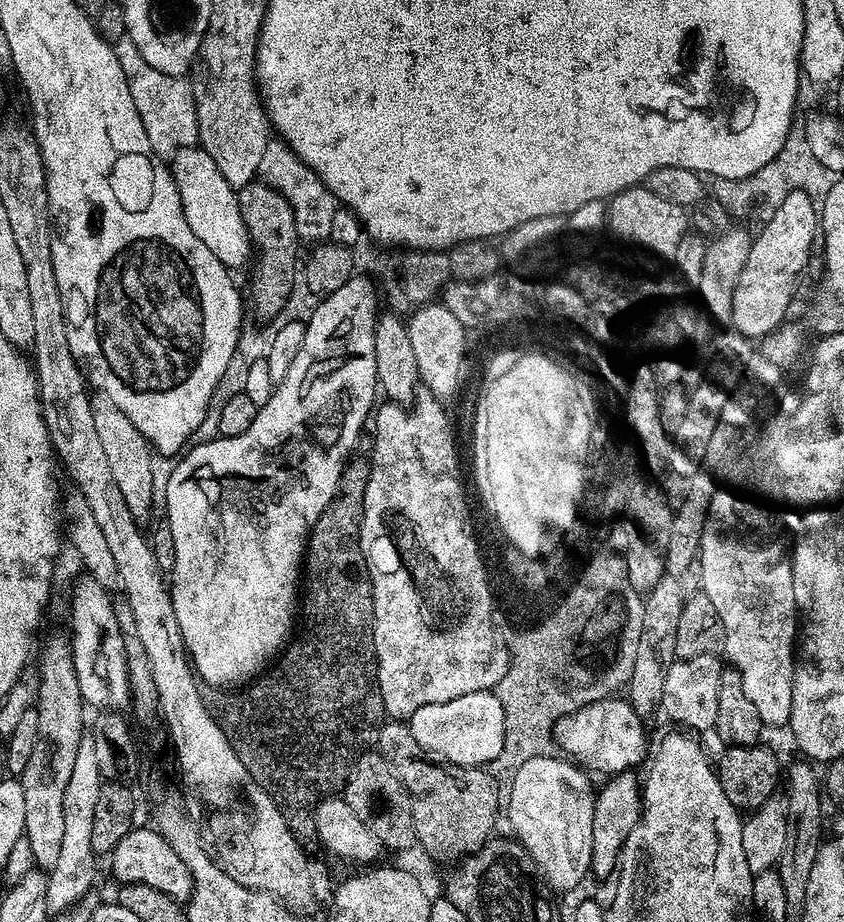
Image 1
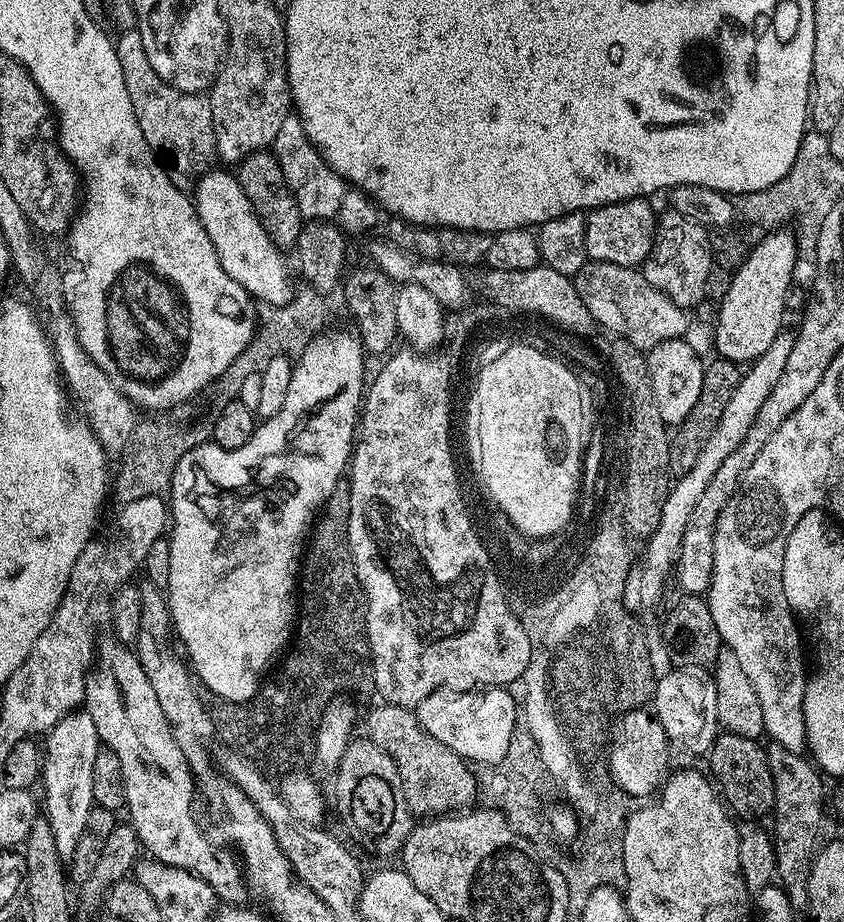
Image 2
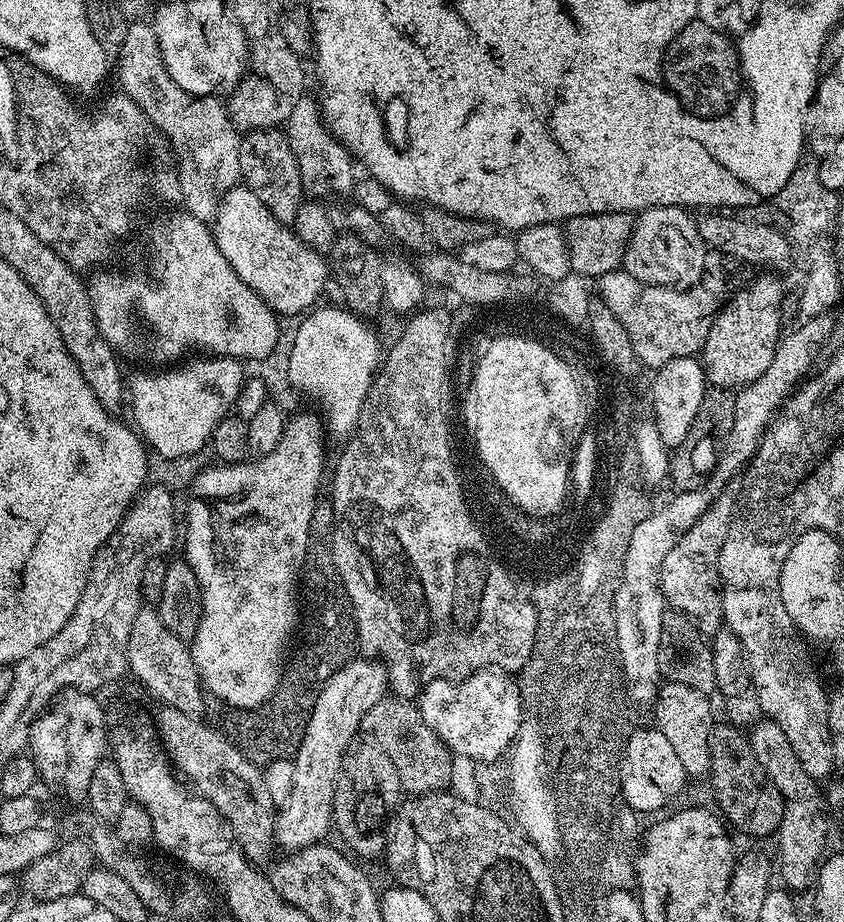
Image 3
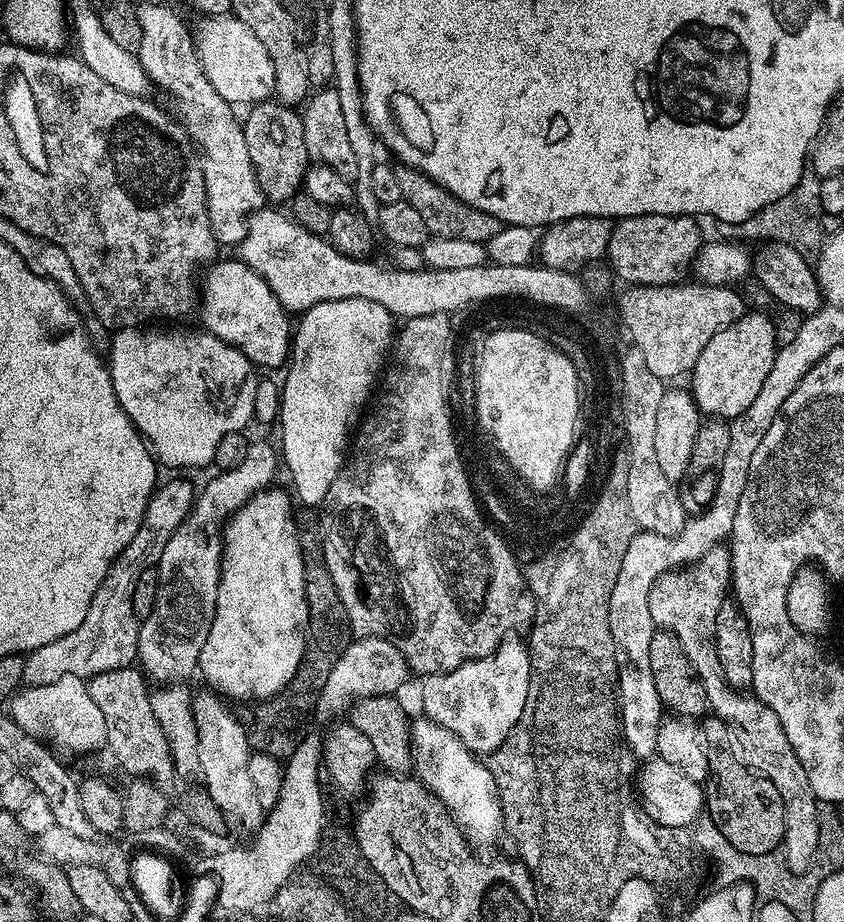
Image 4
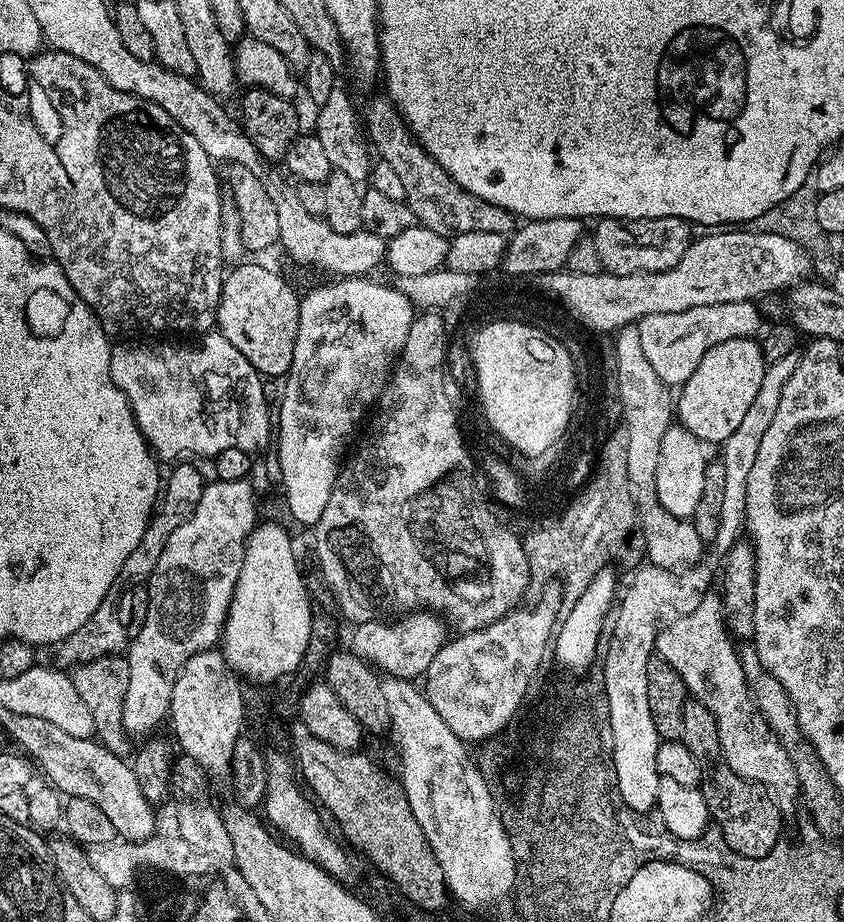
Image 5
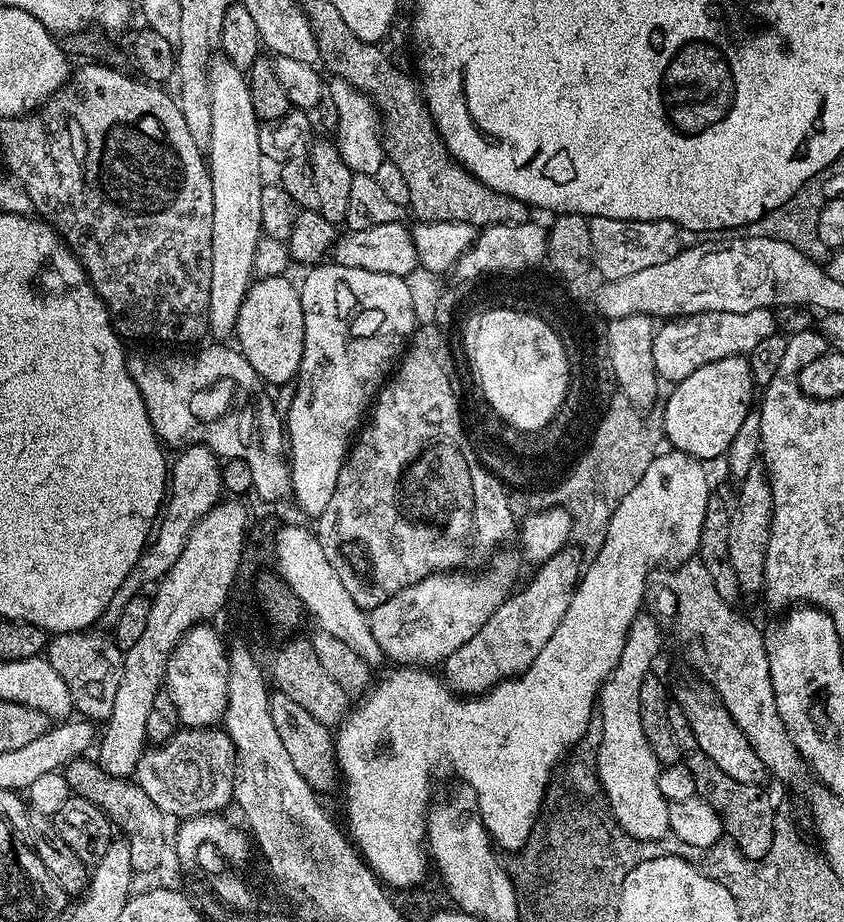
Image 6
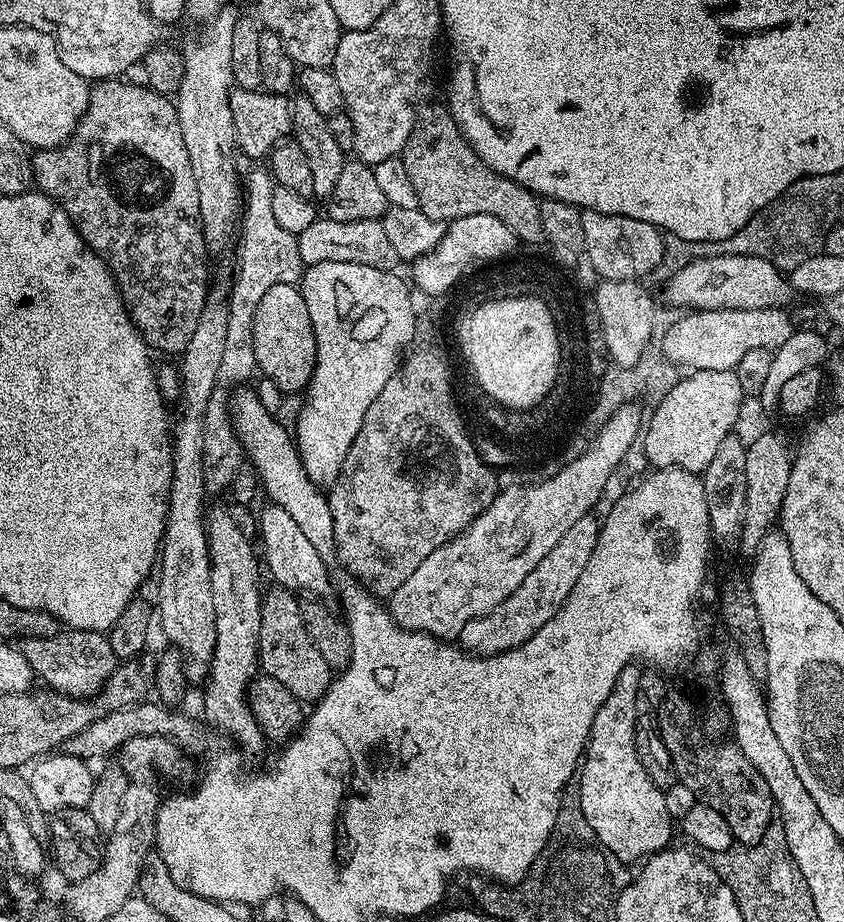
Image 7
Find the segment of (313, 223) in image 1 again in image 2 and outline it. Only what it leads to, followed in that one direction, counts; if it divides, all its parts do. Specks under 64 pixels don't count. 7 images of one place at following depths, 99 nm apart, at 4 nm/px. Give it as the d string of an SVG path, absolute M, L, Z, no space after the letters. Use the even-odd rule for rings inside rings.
M285 115L282 126L278 126L278 134L274 134L270 151L275 156L278 166L282 166L282 174L290 190L296 195L296 204L300 207L301 217L308 222L335 221L338 206L342 206L346 182L324 161L322 154L312 145L299 116Z

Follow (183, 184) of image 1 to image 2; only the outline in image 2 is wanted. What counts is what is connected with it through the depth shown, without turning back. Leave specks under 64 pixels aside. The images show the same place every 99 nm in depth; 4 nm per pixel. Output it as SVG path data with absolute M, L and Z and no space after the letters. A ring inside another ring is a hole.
M209 170L195 181L196 213L222 262L222 270L245 288L249 296L265 304L287 304L293 298L294 284L288 281L285 253L266 234L250 198L242 190L239 179L228 172Z

